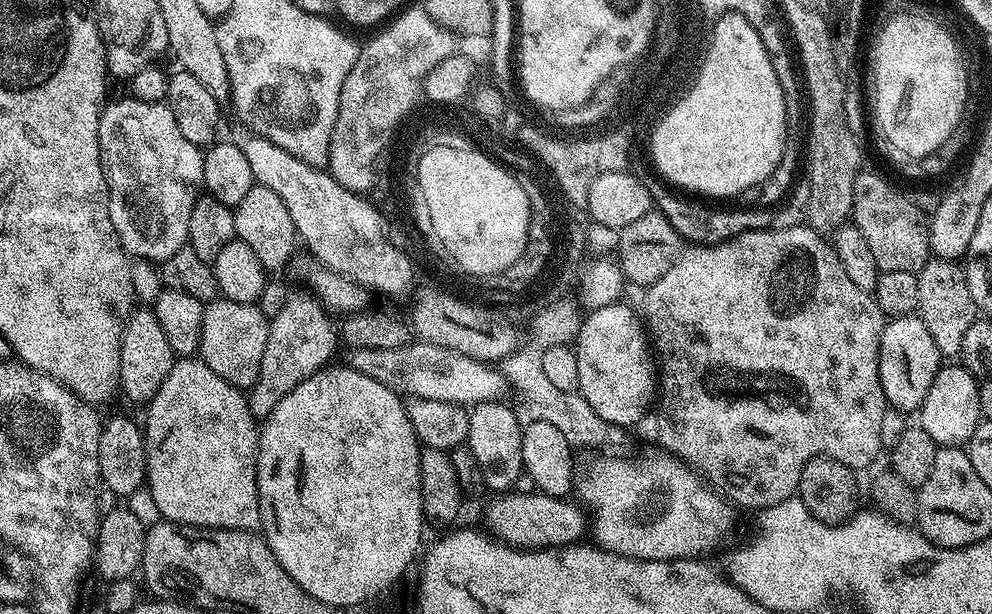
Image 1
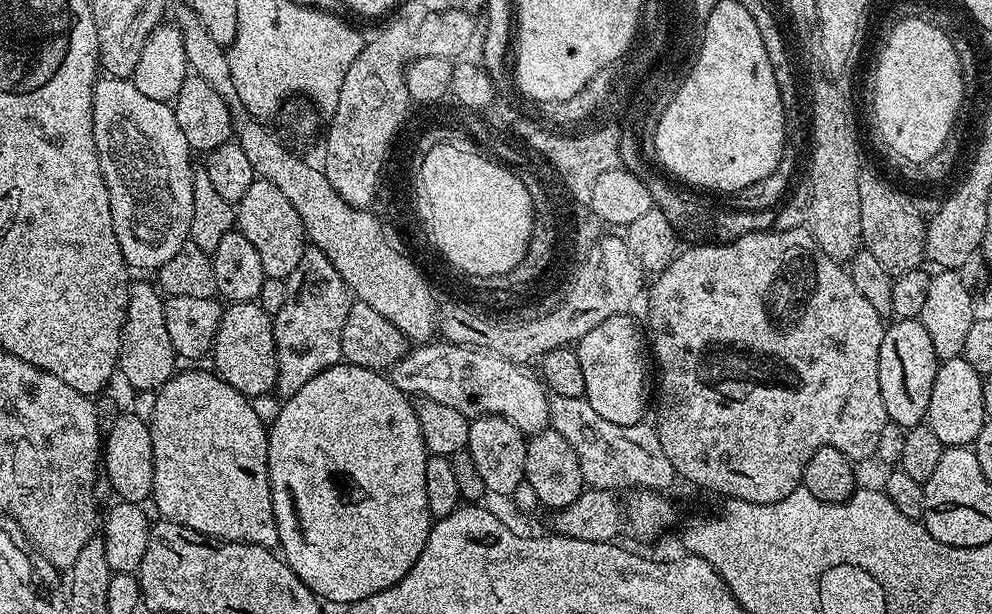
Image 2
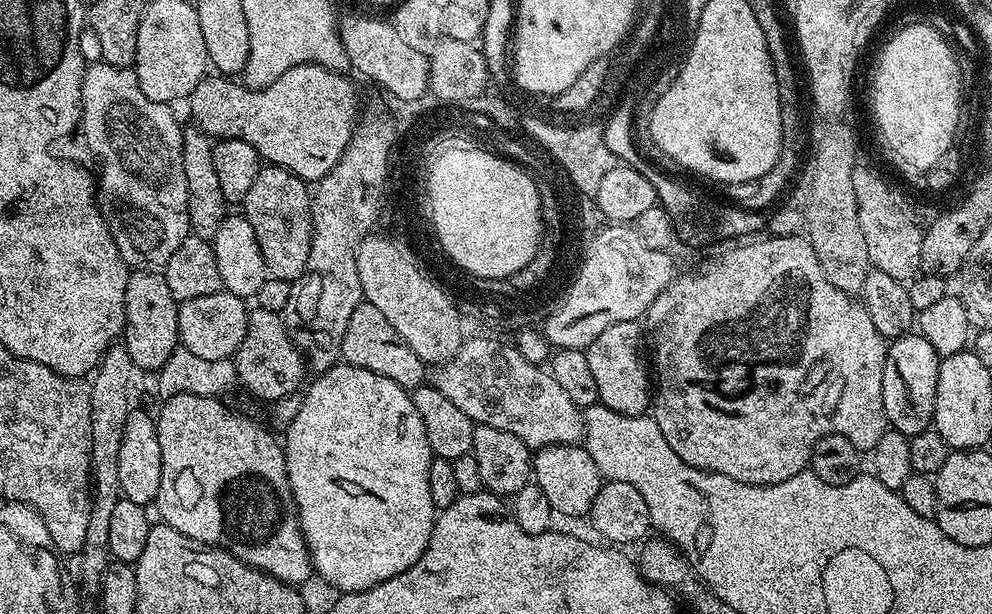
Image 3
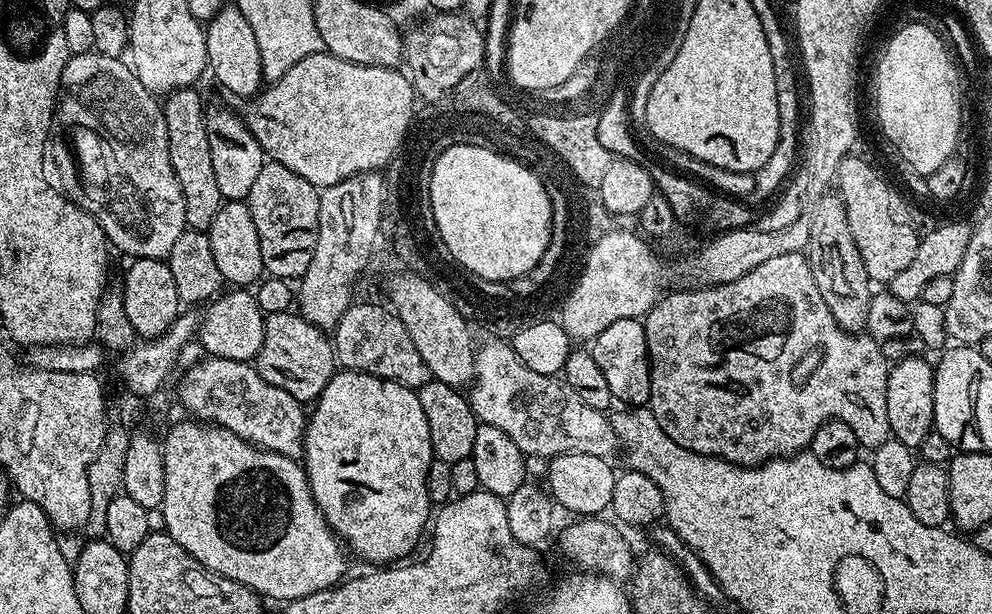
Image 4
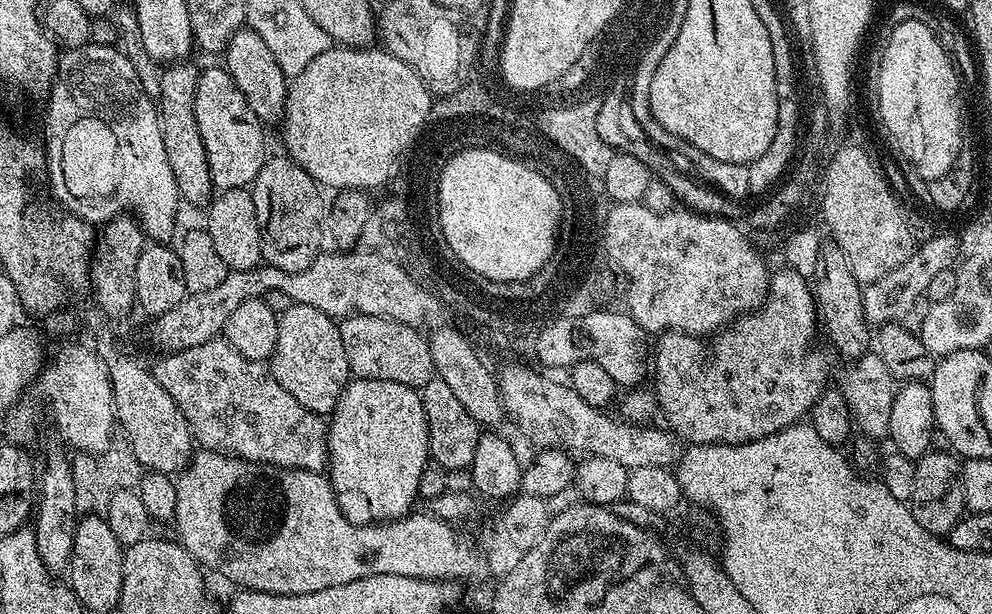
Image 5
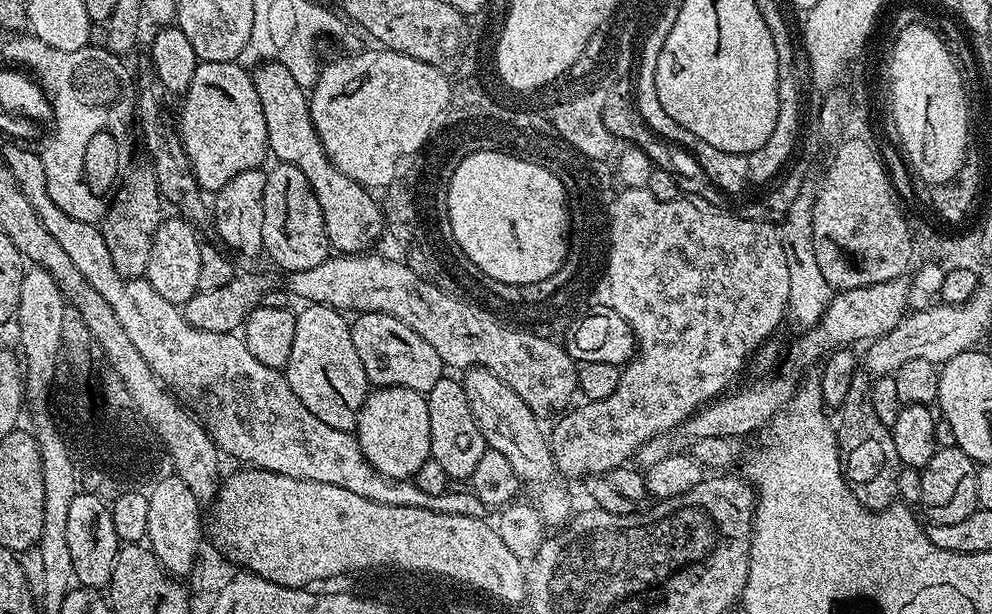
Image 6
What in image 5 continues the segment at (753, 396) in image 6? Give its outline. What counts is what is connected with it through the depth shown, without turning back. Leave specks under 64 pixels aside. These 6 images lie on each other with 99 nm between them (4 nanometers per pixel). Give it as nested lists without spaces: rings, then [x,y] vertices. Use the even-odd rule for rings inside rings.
[[[950,239],[933,240],[931,244],[925,244],[917,253],[909,265],[894,266],[890,274],[878,278],[873,284],[863,285],[864,313],[869,325],[898,324],[907,321],[907,317],[913,315],[914,306],[921,303],[927,297],[929,281],[936,272],[952,267],[952,255],[955,245]]]

